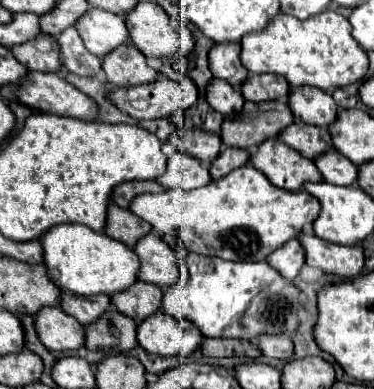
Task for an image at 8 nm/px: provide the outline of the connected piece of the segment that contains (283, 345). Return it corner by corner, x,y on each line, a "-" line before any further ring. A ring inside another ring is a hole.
259,335
257,347
267,357
275,357
275,359
293,357
293,343
291,343
289,335

